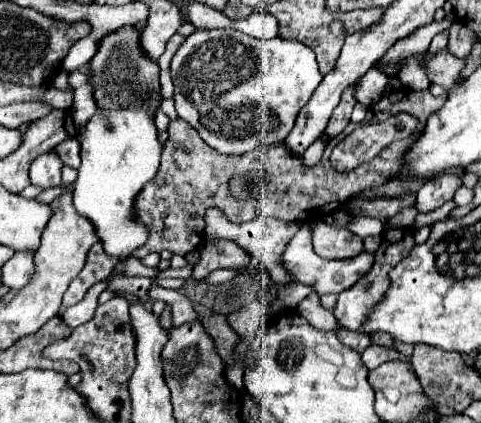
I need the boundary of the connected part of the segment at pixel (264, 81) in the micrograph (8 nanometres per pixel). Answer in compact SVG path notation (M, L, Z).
M198 29L186 37L172 59L172 83L178 117L190 123L200 133L202 141L222 155L244 155L260 145L282 143L320 81L322 75L318 71L316 55L304 43L280 37L254 39L234 29Z

